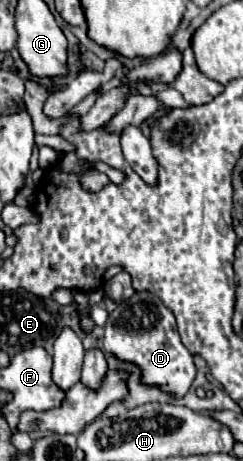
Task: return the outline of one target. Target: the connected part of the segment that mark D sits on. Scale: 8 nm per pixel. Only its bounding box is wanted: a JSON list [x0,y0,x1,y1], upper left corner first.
[103,291,197,399]

